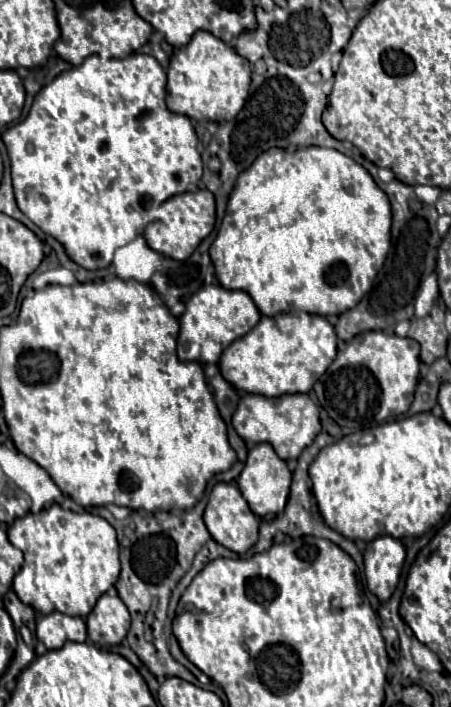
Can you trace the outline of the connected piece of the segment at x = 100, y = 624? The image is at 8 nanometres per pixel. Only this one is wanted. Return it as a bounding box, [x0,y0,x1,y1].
[86,594,130,644]

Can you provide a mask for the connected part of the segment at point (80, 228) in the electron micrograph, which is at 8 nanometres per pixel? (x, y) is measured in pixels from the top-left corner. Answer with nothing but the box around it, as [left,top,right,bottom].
[1,54,202,270]

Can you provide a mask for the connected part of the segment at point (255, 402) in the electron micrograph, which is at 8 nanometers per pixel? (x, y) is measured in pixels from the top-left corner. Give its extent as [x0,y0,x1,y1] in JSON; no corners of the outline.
[232,394,320,460]

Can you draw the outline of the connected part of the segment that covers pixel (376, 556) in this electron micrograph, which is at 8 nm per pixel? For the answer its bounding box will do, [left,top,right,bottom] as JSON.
[364,536,406,602]

